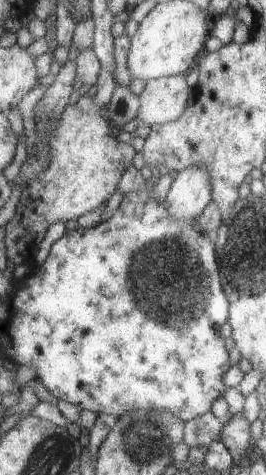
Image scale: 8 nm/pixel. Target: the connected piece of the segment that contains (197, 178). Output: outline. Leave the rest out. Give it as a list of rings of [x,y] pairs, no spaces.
[[[192,166],[175,178],[165,199],[176,220],[192,220],[206,212],[214,200],[214,178],[206,166]]]

